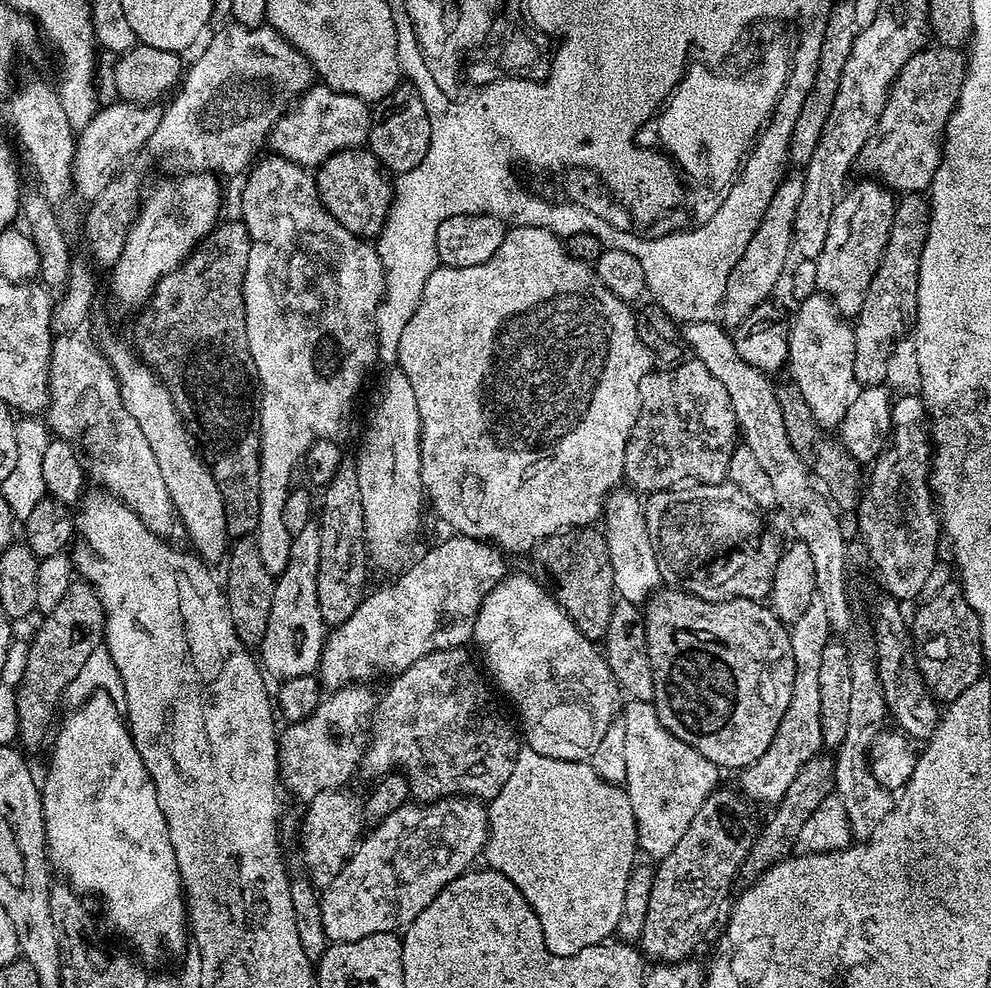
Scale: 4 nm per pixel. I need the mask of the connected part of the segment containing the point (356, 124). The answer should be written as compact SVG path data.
M325 84L308 88L292 108L276 120L266 141L273 155L307 168L319 167L322 161L344 148L361 147L368 139L372 113L367 101L359 96L334 91Z

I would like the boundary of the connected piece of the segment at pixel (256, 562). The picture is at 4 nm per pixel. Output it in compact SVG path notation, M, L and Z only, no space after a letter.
M253 535L239 537L229 549L226 560L226 582L224 581L225 596L228 599L231 622L235 633L249 648L259 645L264 638L272 608L275 577L263 565L259 555L256 539Z

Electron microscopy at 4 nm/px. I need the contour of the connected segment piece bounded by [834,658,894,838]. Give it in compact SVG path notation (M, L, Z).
M876 658L869 661L869 673L856 670L854 663L851 662L850 719L849 724L846 725L846 738L842 738L839 748L834 752L836 762L834 794L842 802L842 807L846 810L846 818L850 822L850 830L856 838L867 838L875 834L880 823L890 814L894 805L894 796L891 796L893 793L882 783L870 759L872 743L878 739L885 727L884 720L886 721L887 715L877 669Z

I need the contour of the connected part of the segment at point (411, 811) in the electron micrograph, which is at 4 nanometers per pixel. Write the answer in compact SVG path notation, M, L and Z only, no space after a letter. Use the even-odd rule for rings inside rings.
M449 796L446 800L431 802L405 802L371 831L368 837L365 835L357 843L351 859L323 889L320 921L329 941L361 940L378 932L395 933L407 929L451 880L457 880L475 865L472 863L476 855L483 850L484 843L490 840L488 809L471 796Z

